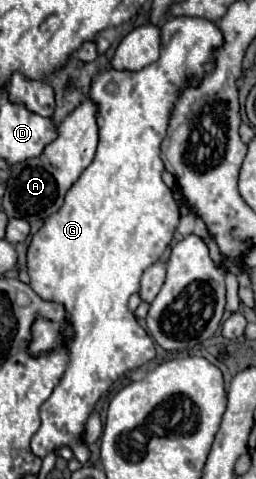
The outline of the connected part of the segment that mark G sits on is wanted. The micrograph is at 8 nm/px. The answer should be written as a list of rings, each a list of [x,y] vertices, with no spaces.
[[[171,17],[161,25],[161,53],[155,63],[139,71],[105,69],[91,81],[89,99],[97,105],[99,125],[95,157],[65,195],[63,207],[33,235],[27,251],[29,285],[45,301],[63,303],[69,311],[69,323],[75,329],[75,339],[69,343],[69,365],[65,375],[53,389],[53,395],[41,405],[41,427],[31,441],[31,449],[37,457],[45,457],[49,451],[69,445],[75,457],[81,463],[87,463],[89,449],[81,441],[87,417],[101,393],[109,389],[121,373],[141,367],[155,357],[153,339],[137,325],[135,315],[127,309],[127,301],[131,293],[139,289],[141,273],[159,261],[179,223],[179,205],[173,199],[173,191],[161,179],[161,173],[165,171],[161,141],[165,139],[173,105],[185,87],[197,87],[201,79],[213,71],[215,51],[221,45],[223,33],[217,23],[201,17]]]

